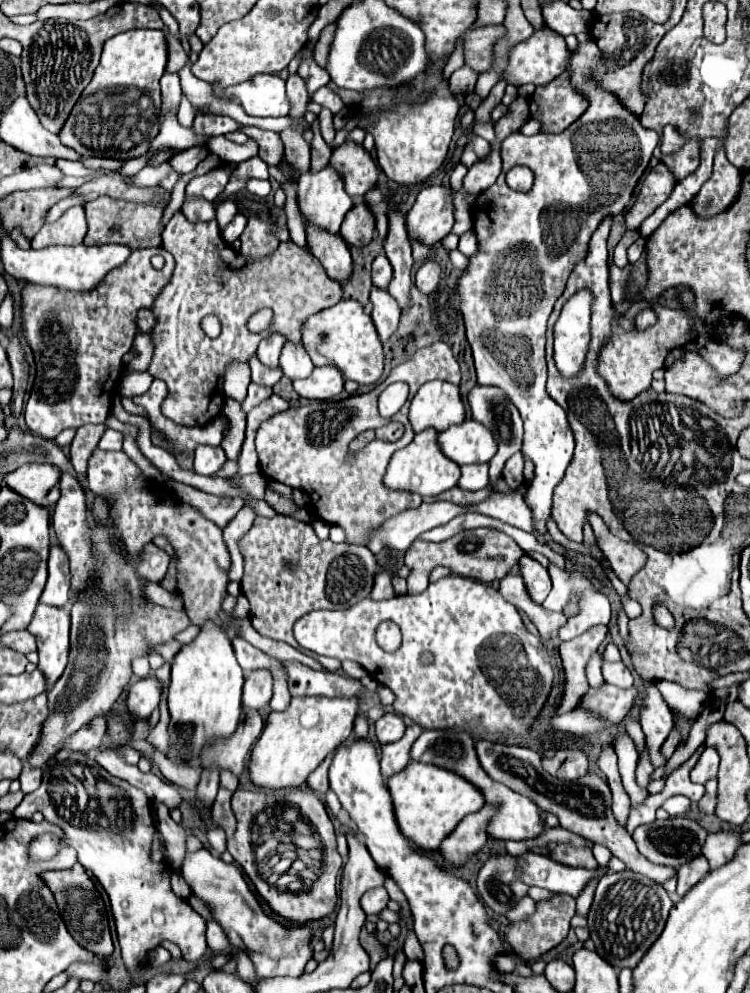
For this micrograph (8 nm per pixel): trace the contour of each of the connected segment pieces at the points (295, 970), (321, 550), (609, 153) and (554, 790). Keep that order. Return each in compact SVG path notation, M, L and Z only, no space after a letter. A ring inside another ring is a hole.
M206 847L186 853L182 865L182 877L188 881L192 893L206 901L214 913L214 919L222 925L228 939L236 945L244 945L244 951L252 959L258 977L300 977L306 963L312 959L312 937L314 929L310 925L290 927L280 923L276 917L264 913L258 897L248 887L240 867L228 865L214 857Z
M256 515L252 529L240 541L240 549L244 555L244 579L242 579L242 593L250 601L250 621L254 629L270 639L284 641L298 649L298 641L294 639L292 627L294 623L312 611L322 609L350 609L352 605L360 603L362 599L370 597L374 587L374 577L378 573L376 555L370 553L362 545L348 545L348 543L332 543L318 539L310 523L296 521L292 517L260 517Z
M580 33L580 35L578 35L578 41L580 41L580 49L574 53L574 65L570 65L570 75L572 75L572 85L574 85L578 91L582 91L582 95L588 97L590 109L586 109L586 113L584 113L578 121L574 121L574 125L570 125L570 127L568 127L566 131L562 131L562 133L538 133L538 135L534 137L536 143L530 143L530 137L522 135L520 131L514 131L512 135L508 135L508 137L502 141L502 149L500 149L500 155L502 155L502 173L500 173L498 181L496 181L490 189L486 189L484 193L480 193L480 197L478 197L476 203L472 205L474 231L476 231L476 235L478 235L478 245L480 245L480 249L478 249L478 253L476 253L474 257L470 257L470 265L468 265L466 273L458 279L458 293L460 293L460 297L462 297L460 309L462 309L462 315L464 315L464 325L466 325L468 343L470 343L472 353L474 353L474 365L476 365L476 373L478 373L478 385L500 387L500 389L506 393L506 397L518 407L518 411L520 411L520 415L522 415L522 421L524 421L524 443L522 443L522 453L524 453L524 457L528 457L528 459L536 465L536 477L534 477L534 481L530 483L524 501L526 501L526 505L532 509L532 513L534 513L534 523L538 525L538 529L546 529L546 521L550 519L550 509L552 509L554 487L556 487L558 481L564 477L564 471L566 471L566 467L568 467L568 463L570 463L570 457L572 457L572 453L574 453L574 435L570 433L570 429L566 429L564 411L562 411L562 407L560 407L554 399L550 399L550 395L546 393L546 359L544 359L544 343L546 343L544 333L546 333L546 321L548 321L548 317L550 317L550 313L552 313L552 307L554 307L556 299L562 295L562 291L564 291L564 287L566 287L566 279L568 279L570 271L574 269L574 265L578 265L580 261L586 259L592 233L598 229L598 225L600 225L606 217L616 217L616 215L624 213L624 209L630 205L634 187L636 187L638 179L642 177L642 173L646 171L646 167L648 167L648 163L650 163L650 157L652 157L652 151L654 151L654 147L656 147L658 141L660 141L660 137L658 137L656 131L650 131L650 129L642 127L638 115L634 115L626 105L622 105L622 101L620 101L614 93L610 93L608 89L604 89L604 87L600 87L600 85L596 83L596 79L594 79L594 69L596 69L598 63L602 61L602 55L604 55L604 53L598 49L598 45L594 43L594 39L588 37L588 33ZM516 165L526 165L526 167L530 167L532 173L534 173L534 187L532 187L530 191L526 191L526 193L512 191L512 189L506 185L506 181L504 181L506 171L510 171L510 169L516 167Z
M476 739L474 747L476 747L480 767L486 771L486 775L490 779L510 787L516 793L526 795L542 811L554 813L564 829L568 829L572 833L578 833L588 841L606 845L612 851L612 855L616 855L618 859L622 859L626 863L628 869L632 869L632 871L636 871L640 875L646 875L648 879L652 879L656 883L662 883L662 881L666 881L668 877L672 877L676 873L676 869L662 867L662 865L650 865L650 861L644 861L644 857L638 853L632 837L616 821L616 817L612 813L610 787L600 775L588 771L586 775L566 783L566 781L558 781L558 779L550 777L540 765L540 753L536 753L532 749L518 747L518 745L492 743L492 741L486 741L486 739Z

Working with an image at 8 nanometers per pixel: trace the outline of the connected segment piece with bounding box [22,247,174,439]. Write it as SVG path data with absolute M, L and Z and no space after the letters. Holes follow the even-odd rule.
M136 249L132 255L116 269L112 269L102 285L94 289L94 293L86 293L82 297L74 293L56 293L56 289L46 289L42 285L26 285L22 291L22 317L24 317L24 335L34 349L36 357L36 379L32 387L32 395L24 409L24 419L30 433L40 435L44 439L54 439L64 429L78 429L86 423L104 423L112 397L116 393L120 371L124 371L122 357L130 351L134 335L136 335L136 313L140 307L150 307L154 297L162 291L162 285L170 279L174 271L174 257L166 253L166 249ZM152 255L162 255L166 259L164 267L158 271L152 267Z

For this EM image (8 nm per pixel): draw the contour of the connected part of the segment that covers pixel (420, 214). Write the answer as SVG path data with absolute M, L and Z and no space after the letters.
M432 185L418 193L416 203L406 213L406 229L410 237L426 245L442 241L454 225L454 197L452 189Z

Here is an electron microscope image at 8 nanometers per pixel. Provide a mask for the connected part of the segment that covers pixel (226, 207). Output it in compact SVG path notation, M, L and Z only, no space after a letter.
M232 199L220 201L218 207L216 207L216 221L218 221L220 229L222 229L222 225L226 225L226 221L232 221L232 217L236 213L238 213L238 207L236 207L236 203Z

